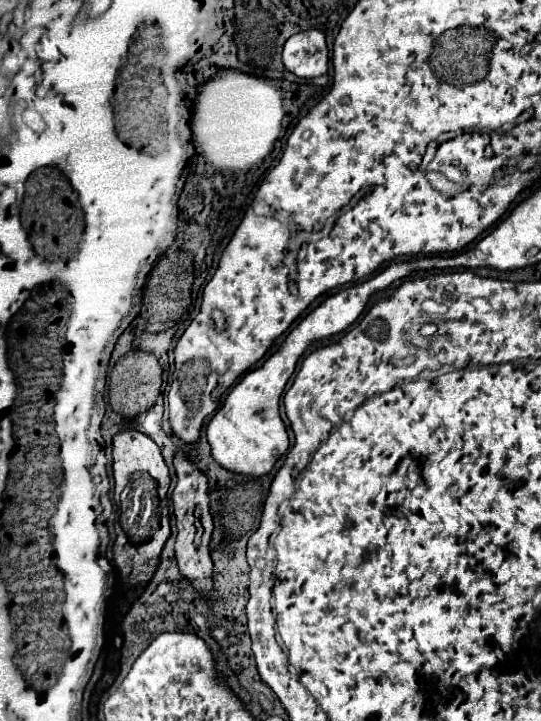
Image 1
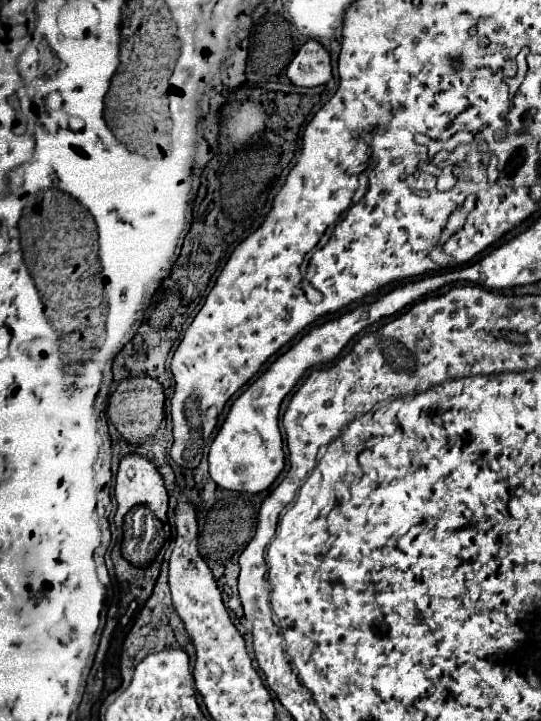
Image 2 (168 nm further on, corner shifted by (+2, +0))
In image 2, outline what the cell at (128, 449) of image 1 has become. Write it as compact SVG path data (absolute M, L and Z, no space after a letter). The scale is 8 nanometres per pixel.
M128 453L120 459L116 475L116 501L118 511L114 521L118 527L134 505L148 505L150 511L166 523L168 493L164 489L162 475L154 463L140 453Z

